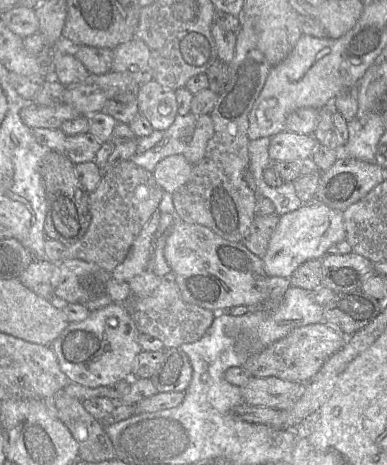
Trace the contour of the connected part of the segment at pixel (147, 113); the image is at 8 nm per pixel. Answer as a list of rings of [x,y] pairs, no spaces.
[[[151,80],[135,91],[139,115],[145,117],[156,131],[166,131],[178,115],[175,91]]]

